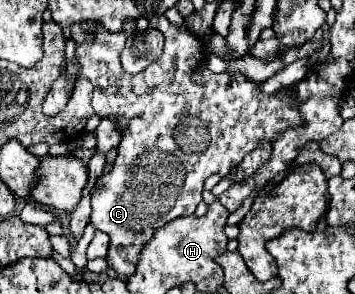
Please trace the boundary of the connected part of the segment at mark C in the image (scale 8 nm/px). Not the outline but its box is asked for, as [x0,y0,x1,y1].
[76,16,300,276]

